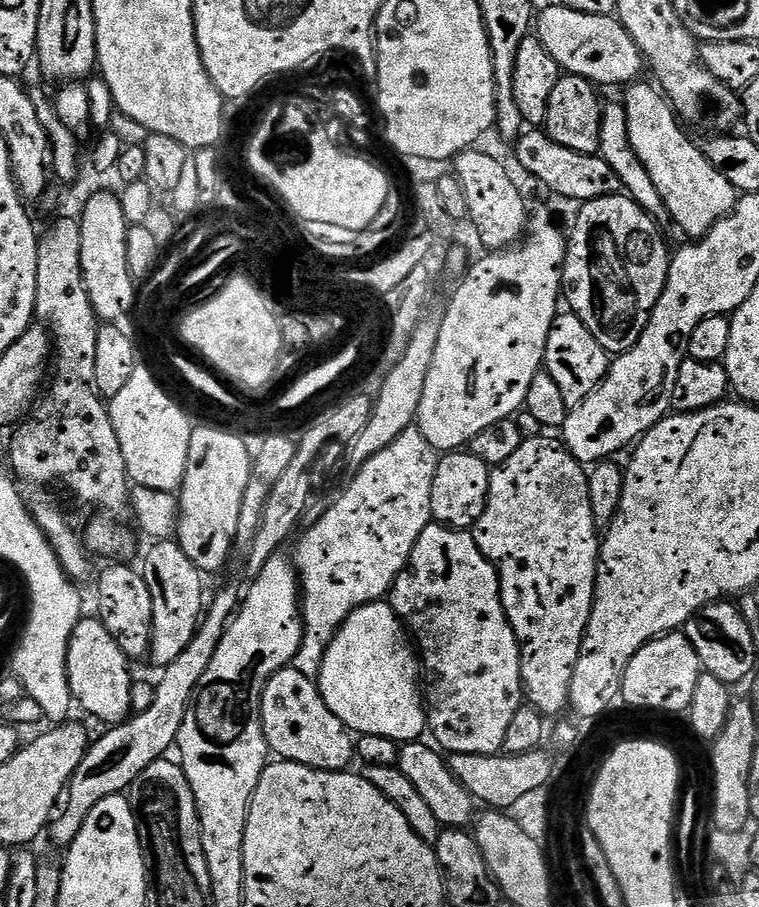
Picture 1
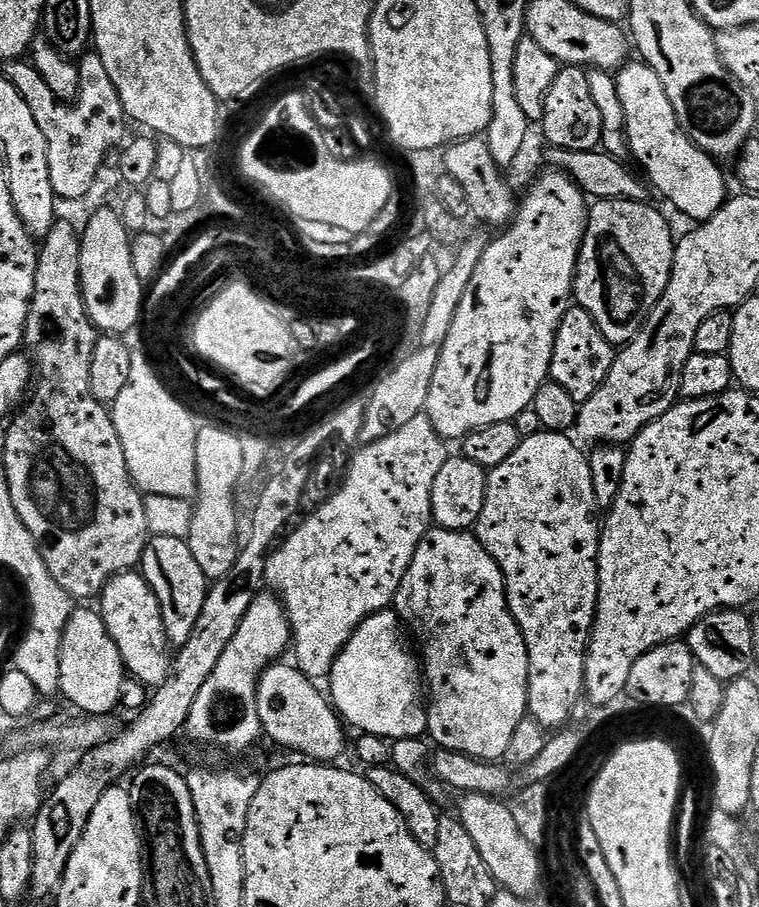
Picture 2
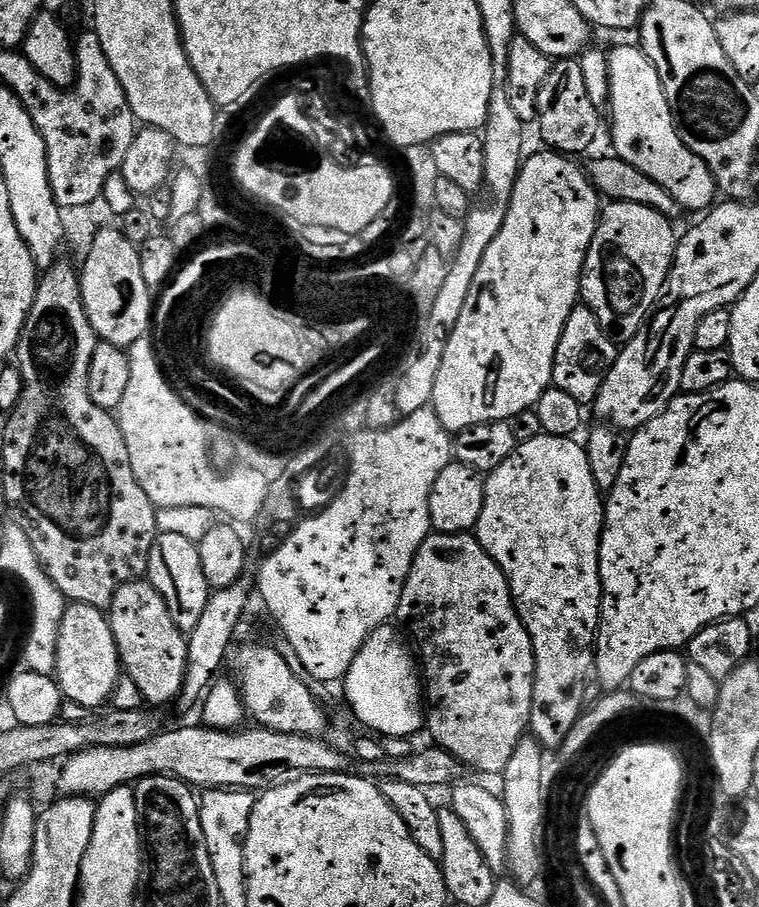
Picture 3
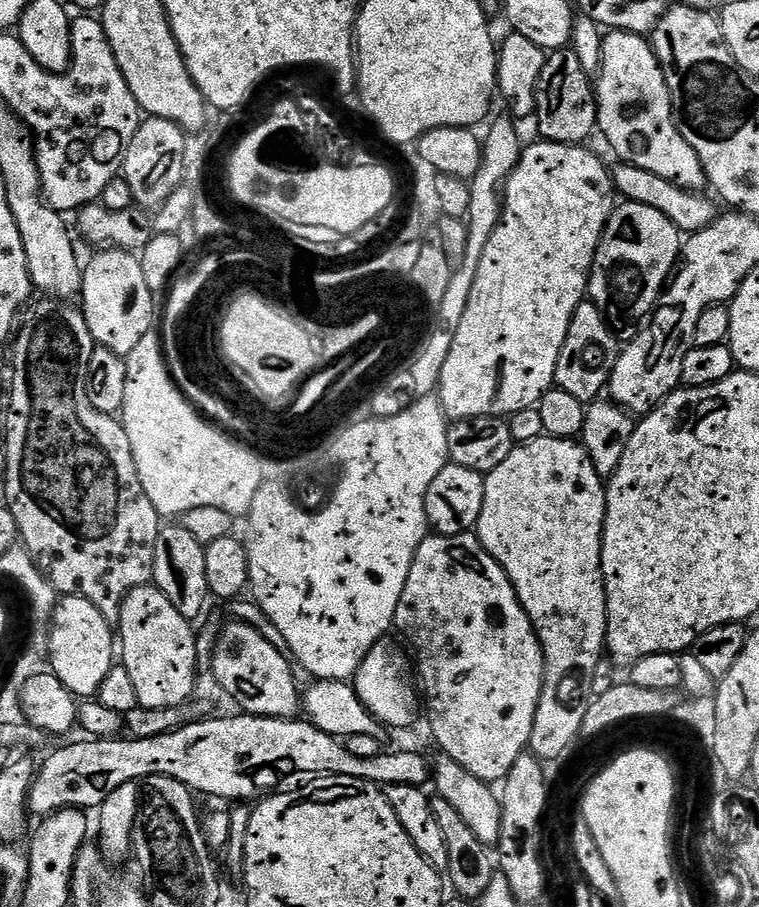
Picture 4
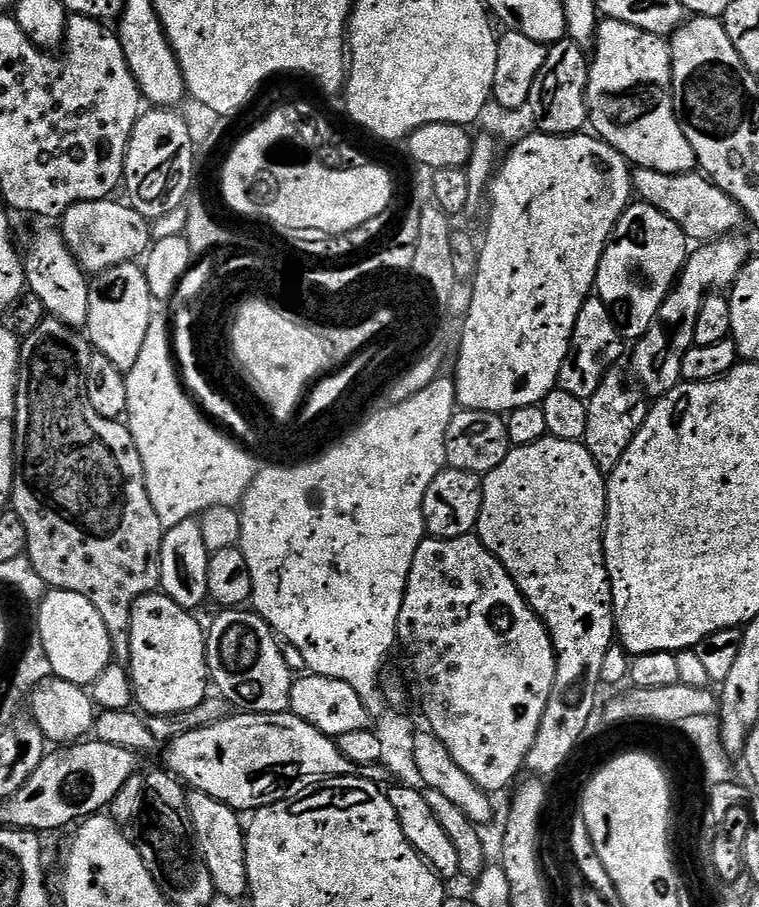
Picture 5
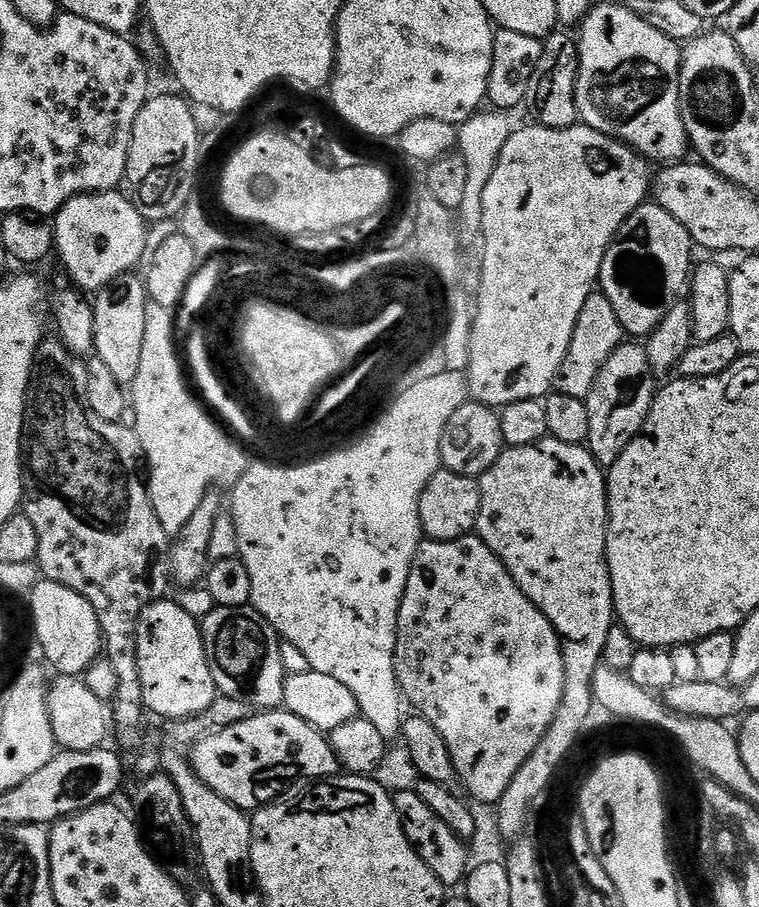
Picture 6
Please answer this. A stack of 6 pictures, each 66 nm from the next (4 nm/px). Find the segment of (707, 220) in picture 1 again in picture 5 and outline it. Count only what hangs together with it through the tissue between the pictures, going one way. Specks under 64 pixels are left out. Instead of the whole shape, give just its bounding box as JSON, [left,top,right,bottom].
[588,19,697,174]

